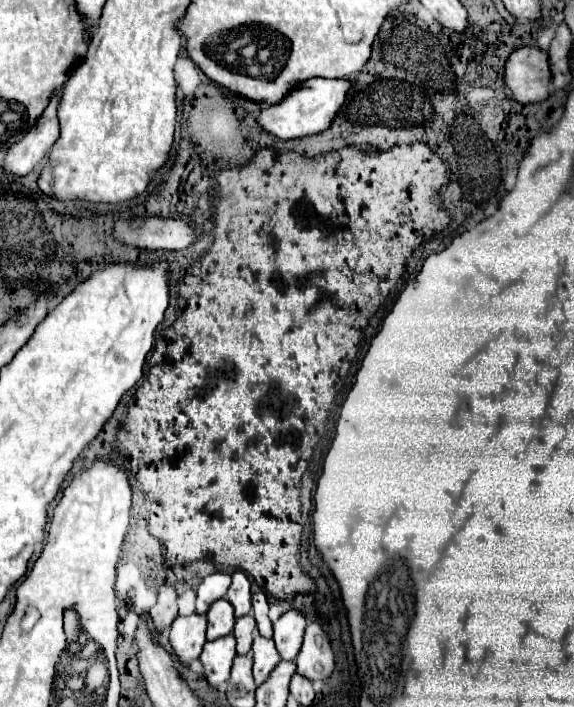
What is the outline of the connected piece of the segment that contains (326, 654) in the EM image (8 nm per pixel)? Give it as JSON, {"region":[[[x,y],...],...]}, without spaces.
{"region":[[[309,622],[305,628],[305,638],[301,652],[295,660],[297,674],[307,680],[325,680],[333,672],[333,650],[327,634],[321,630],[317,622]]]}

